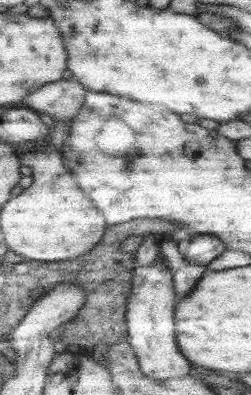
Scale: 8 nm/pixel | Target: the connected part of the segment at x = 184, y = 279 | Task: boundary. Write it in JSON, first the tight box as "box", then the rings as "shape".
{"box":[158,241,205,297],"shape":[[[174,241],[162,242],[158,246],[158,257],[163,260],[166,268],[170,271],[171,281],[176,297],[186,297],[187,292],[194,288],[195,282],[205,273],[204,264],[190,264],[182,258],[176,249]]]}

